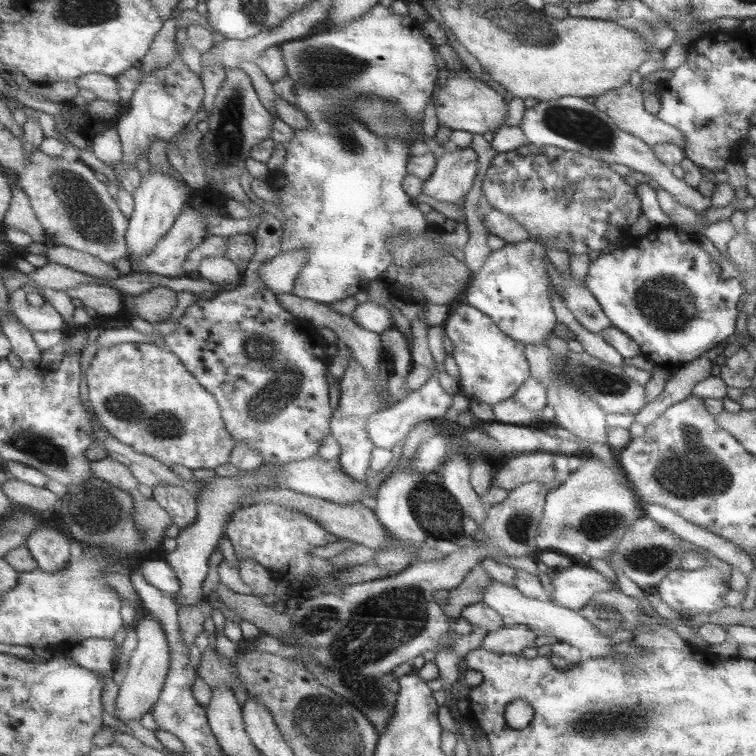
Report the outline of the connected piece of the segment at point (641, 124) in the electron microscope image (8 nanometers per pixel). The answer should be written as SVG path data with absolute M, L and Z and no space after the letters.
M627 83L620 88L611 89L607 93L596 96L593 104L597 110L605 112L623 132L629 132L629 134L639 138L651 148L671 143L685 152L685 138L683 138L681 131L659 120L656 115L645 111L641 91L638 88L633 88L631 84Z

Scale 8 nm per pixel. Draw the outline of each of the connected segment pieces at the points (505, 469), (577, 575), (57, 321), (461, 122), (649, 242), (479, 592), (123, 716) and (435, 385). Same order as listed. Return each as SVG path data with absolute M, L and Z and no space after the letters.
M539 451L512 458L499 468L494 485L511 492L526 483L541 482L550 493L564 482L564 477L555 470L555 455Z
M577 561L570 568L555 574L552 584L553 601L574 611L588 604L597 593L608 591L616 585L587 564Z
M25 284L21 288L13 291L10 294L10 302L12 305L12 312L19 318L29 330L49 332L52 330L61 330L65 328L66 320L63 315L54 307L52 300L45 300L45 303L41 306L33 306L27 296L29 292L37 292L41 296L43 290L38 286Z
M461 68L459 73L448 78L448 82L440 88L434 88L435 104L439 114L440 126L451 130L465 130L473 134L494 133L505 125L505 118L509 112L508 97L503 97L497 90L487 86L466 68Z
M673 224L665 229L652 228L642 237L632 237L627 247L615 246L610 250L601 252L595 260L588 264L587 273L584 277L584 285L592 291L597 302L601 305L601 310L604 310L604 313L611 319L612 326L631 337L639 345L641 354L647 360L657 365L663 365L664 363L680 365L689 362L693 358L697 358L697 356L703 354L706 350L720 345L723 340L733 335L733 332L735 332L735 318L737 318L736 306L739 296L743 294L743 288L739 280L732 277L724 279L722 266L719 266L713 257L710 257L709 254L705 253L705 250L701 249L701 246L697 245L694 235L683 231L677 225Z
M479 563L456 589L449 591L448 603L444 606L444 612L449 619L457 621L463 617L465 606L481 602L485 597L485 587L491 581L491 574Z
M145 612L144 616L137 621L136 632L138 644L131 653L128 669L116 701L117 716L115 717L122 722L141 720L143 714L153 711L160 700L170 672L171 647L163 623L153 613Z
M435 363L435 372L431 374L427 384L423 388L419 388L415 392L409 393L405 399L398 401L388 410L379 410L373 414L368 421L368 434L372 442L379 448L392 449L393 446L407 436L415 427L415 423L419 424L425 419L431 417L445 417L445 412L453 406L453 394L449 394L441 384L439 384L439 374Z

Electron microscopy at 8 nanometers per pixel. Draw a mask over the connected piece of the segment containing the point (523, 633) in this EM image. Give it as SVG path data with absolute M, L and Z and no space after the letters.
M512 624L501 630L490 632L483 641L483 648L497 654L521 654L533 646L538 633L523 624Z

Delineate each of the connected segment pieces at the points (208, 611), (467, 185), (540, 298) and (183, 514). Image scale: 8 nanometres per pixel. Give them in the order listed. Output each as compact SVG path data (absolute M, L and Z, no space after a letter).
M208 600L197 605L180 607L181 636L187 648L193 648L197 637L205 630L205 620L213 618L213 606Z
M463 147L455 151L447 151L438 157L437 168L429 180L423 182L423 194L440 201L456 204L475 184L475 176L479 172L479 154L471 147Z
M541 242L507 243L505 247L493 250L481 271L473 274L464 300L488 314L517 342L545 345L559 322L553 308L553 286L545 260L550 260L549 252Z
M157 486L153 489L153 499L173 516L173 522L181 529L193 524L193 520L199 516L198 501L185 488Z

